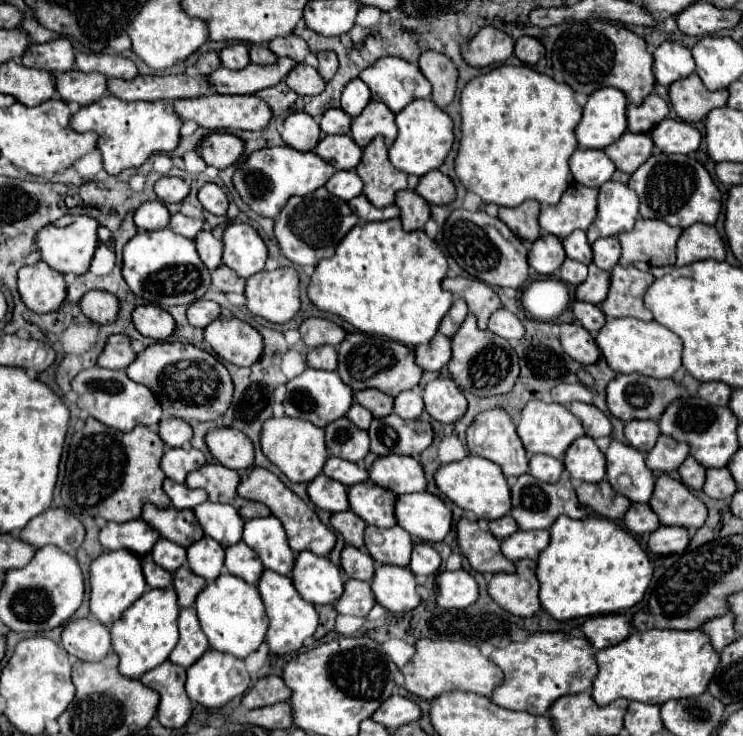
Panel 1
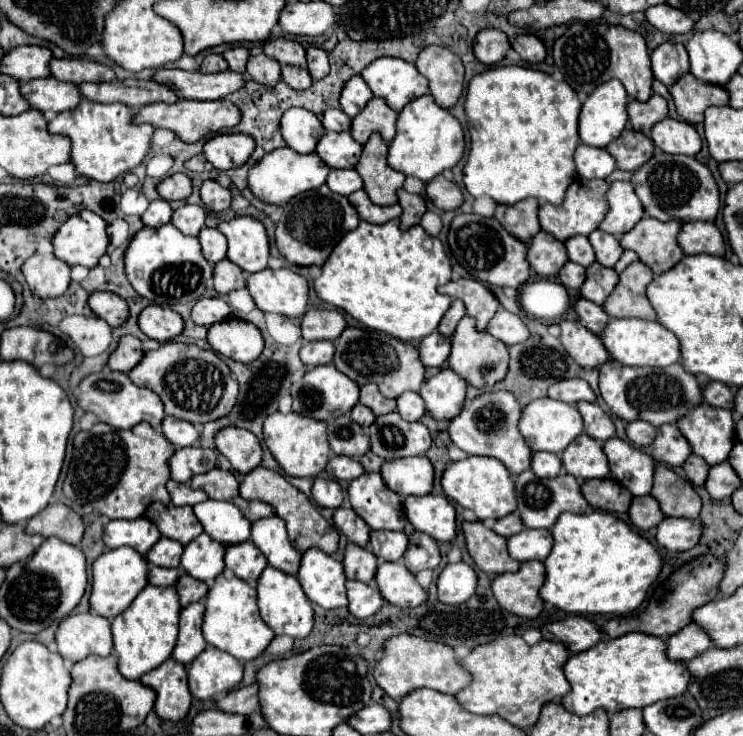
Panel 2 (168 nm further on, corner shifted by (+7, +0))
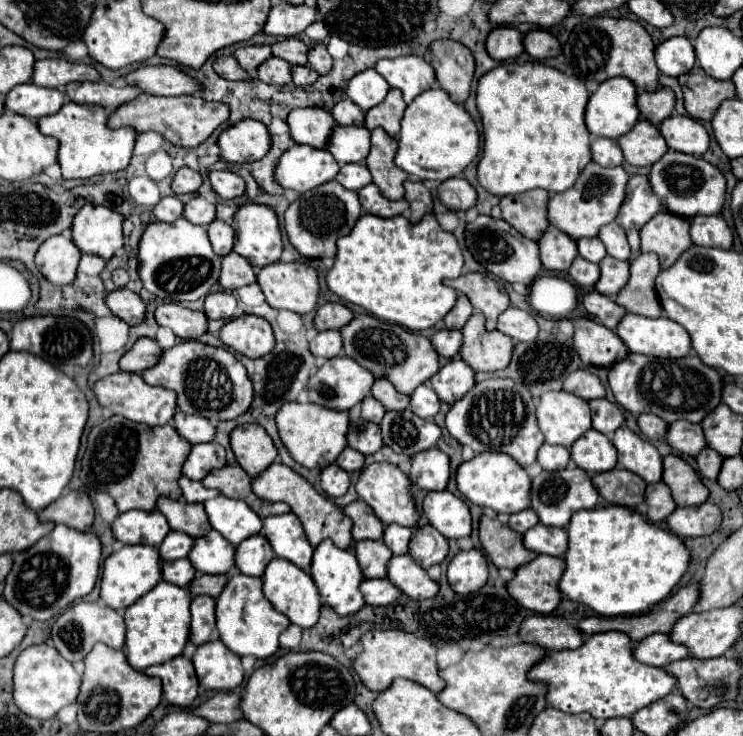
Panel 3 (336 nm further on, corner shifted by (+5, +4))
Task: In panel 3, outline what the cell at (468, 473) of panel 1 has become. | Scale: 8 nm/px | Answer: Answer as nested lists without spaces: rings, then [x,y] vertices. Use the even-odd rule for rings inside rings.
[[[478,453],[474,459],[464,461],[458,467],[456,483],[460,493],[476,505],[490,507],[496,513],[518,513],[528,509],[528,491],[532,487],[532,479],[510,455],[504,453]]]

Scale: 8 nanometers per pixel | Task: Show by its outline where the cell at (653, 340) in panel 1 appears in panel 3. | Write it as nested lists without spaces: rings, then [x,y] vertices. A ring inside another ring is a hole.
[[[628,313],[618,323],[616,333],[632,353],[676,359],[686,357],[692,351],[688,331],[668,317],[650,319]]]

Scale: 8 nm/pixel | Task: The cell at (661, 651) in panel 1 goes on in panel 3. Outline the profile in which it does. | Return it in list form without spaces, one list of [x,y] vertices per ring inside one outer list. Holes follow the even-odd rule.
[[[620,631],[596,633],[584,639],[578,649],[546,653],[528,673],[534,683],[546,685],[546,701],[564,713],[590,713],[594,719],[632,717],[648,703],[668,695],[676,687],[676,679],[662,669],[642,665],[632,655],[632,641]]]

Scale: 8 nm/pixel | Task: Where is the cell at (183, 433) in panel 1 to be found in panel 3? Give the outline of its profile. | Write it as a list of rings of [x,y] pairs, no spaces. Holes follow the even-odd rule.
[[[180,409],[174,415],[174,427],[184,439],[188,439],[194,445],[196,443],[208,443],[216,435],[216,427],[208,419],[204,419],[202,415],[182,413]]]

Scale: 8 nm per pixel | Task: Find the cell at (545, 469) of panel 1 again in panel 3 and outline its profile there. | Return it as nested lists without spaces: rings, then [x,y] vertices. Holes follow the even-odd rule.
[[[544,443],[538,449],[538,463],[546,471],[560,471],[566,469],[570,463],[570,451],[562,445],[548,445]]]

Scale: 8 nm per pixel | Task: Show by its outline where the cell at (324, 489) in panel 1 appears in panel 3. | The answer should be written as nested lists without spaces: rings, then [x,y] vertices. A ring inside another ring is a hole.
[[[332,463],[322,469],[320,485],[328,497],[340,497],[346,493],[350,485],[350,477],[342,467],[336,467],[336,463]]]

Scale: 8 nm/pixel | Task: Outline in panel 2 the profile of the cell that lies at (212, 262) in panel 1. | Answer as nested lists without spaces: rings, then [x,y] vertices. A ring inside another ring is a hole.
[[[204,227],[198,235],[200,245],[202,245],[202,255],[210,263],[218,263],[226,257],[226,237],[218,229],[208,229]]]

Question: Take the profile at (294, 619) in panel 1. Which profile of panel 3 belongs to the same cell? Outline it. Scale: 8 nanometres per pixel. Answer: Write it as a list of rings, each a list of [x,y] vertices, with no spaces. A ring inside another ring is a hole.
[[[274,557],[268,567],[266,567],[266,573],[264,573],[264,595],[268,601],[272,601],[272,605],[284,613],[294,625],[306,629],[306,627],[312,627],[316,621],[318,621],[318,615],[320,615],[320,607],[322,607],[322,601],[320,601],[320,593],[318,593],[318,587],[316,583],[312,581],[312,577],[302,571],[300,567],[296,567],[292,561],[288,559],[280,559],[280,557]]]

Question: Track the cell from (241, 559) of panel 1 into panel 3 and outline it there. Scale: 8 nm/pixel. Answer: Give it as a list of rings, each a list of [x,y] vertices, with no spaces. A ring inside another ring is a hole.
[[[262,533],[244,539],[236,547],[236,567],[244,575],[262,577],[266,565],[272,561],[272,557],[274,557],[272,545],[268,543],[268,539]]]

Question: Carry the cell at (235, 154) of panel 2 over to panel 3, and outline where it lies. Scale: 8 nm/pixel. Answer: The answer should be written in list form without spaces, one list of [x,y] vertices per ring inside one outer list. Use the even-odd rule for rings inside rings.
[[[242,119],[240,123],[222,131],[218,145],[222,149],[222,159],[228,163],[252,163],[268,153],[272,143],[268,127],[260,121]]]

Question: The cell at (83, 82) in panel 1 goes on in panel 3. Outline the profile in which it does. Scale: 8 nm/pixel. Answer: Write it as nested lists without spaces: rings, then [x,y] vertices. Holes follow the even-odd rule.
[[[32,83],[16,85],[4,101],[6,111],[10,109],[12,113],[30,117],[30,119],[40,119],[46,115],[54,115],[66,101],[64,91],[60,89],[44,89],[36,87]]]

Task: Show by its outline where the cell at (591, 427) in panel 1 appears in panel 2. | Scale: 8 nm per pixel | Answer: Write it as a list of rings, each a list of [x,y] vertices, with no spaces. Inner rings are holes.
[[[578,401],[576,409],[580,411],[582,419],[584,419],[584,431],[596,439],[598,443],[604,443],[606,439],[610,439],[614,435],[614,423],[612,419],[600,409],[600,405],[596,403],[588,403],[588,401]]]

